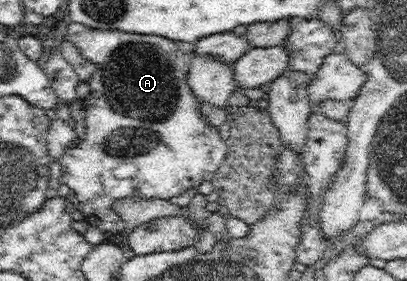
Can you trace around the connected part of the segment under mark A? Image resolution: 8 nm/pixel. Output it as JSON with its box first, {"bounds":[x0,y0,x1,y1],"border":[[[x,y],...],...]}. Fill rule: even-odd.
{"bounds":[59,22,227,237],"border":[[[71,22],[67,27],[67,35],[65,39],[75,43],[80,53],[91,61],[95,66],[95,72],[91,74],[87,83],[90,86],[90,93],[83,101],[83,109],[86,112],[86,126],[82,133],[81,143],[76,146],[69,146],[65,153],[60,156],[60,164],[62,165],[62,177],[59,181],[62,184],[62,190],[68,192],[70,199],[84,214],[85,220],[89,225],[98,227],[102,234],[110,237],[114,234],[118,235],[125,229],[124,220],[120,219],[116,215],[116,210],[113,208],[113,204],[120,200],[136,194],[138,198],[149,199],[165,199],[169,200],[176,195],[184,193],[187,189],[197,189],[203,181],[209,181],[213,179],[216,171],[222,166],[225,161],[227,146],[219,135],[218,129],[214,128],[206,115],[201,111],[201,102],[194,96],[188,83],[188,72],[191,66],[192,54],[184,53],[178,47],[174,41],[166,39],[166,37],[158,37],[158,35],[140,35],[140,33],[122,33],[118,29],[108,29],[108,31],[102,31],[102,29],[92,29],[86,27],[82,23]]]}

